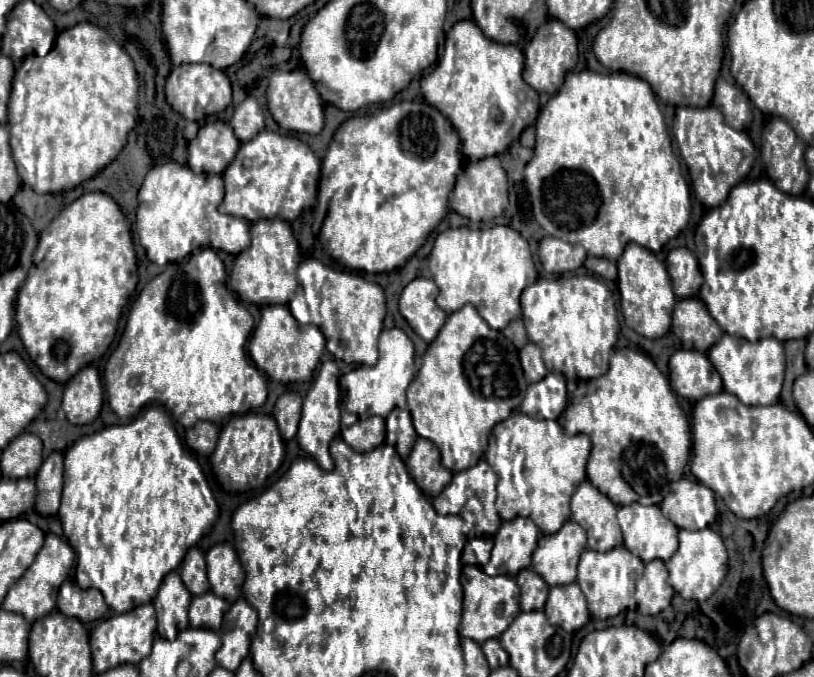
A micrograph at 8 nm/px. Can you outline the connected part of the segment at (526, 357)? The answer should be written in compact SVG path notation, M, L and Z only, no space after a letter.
M534 343L524 345L520 349L520 363L522 363L522 369L524 369L524 379L528 383L534 383L534 381L544 379L546 367L544 367L542 351L540 351L538 345L534 345Z

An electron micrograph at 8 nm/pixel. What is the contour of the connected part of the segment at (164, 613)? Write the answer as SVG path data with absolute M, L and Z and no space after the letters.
M172 571L172 575L166 575L154 599L160 637L174 639L178 631L184 631L188 627L190 601L192 595L184 587L180 575L176 571Z

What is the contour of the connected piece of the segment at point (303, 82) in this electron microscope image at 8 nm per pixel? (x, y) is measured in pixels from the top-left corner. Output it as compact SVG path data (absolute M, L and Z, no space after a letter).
M294 69L294 71L274 71L270 77L270 85L266 91L268 97L268 109L274 117L274 121L288 131L298 131L298 133L310 133L316 135L320 133L324 126L324 103L312 83L308 79L306 71Z

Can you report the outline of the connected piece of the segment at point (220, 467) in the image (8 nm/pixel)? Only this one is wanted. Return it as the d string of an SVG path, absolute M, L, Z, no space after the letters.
M246 413L234 415L220 433L216 451L212 453L212 469L226 491L244 491L264 483L284 459L284 441L270 415Z

